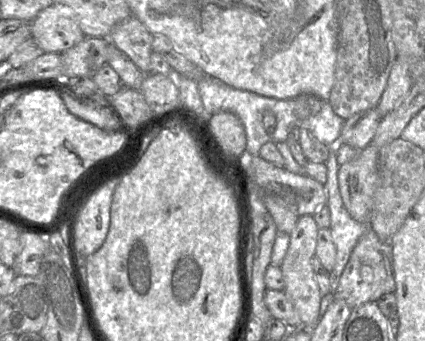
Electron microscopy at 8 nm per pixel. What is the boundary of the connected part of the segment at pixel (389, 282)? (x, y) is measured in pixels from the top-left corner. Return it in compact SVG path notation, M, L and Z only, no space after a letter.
M368 229L354 247L337 284L334 299L343 300L351 309L367 302L376 302L382 295L395 292L393 256L390 241L382 241Z

